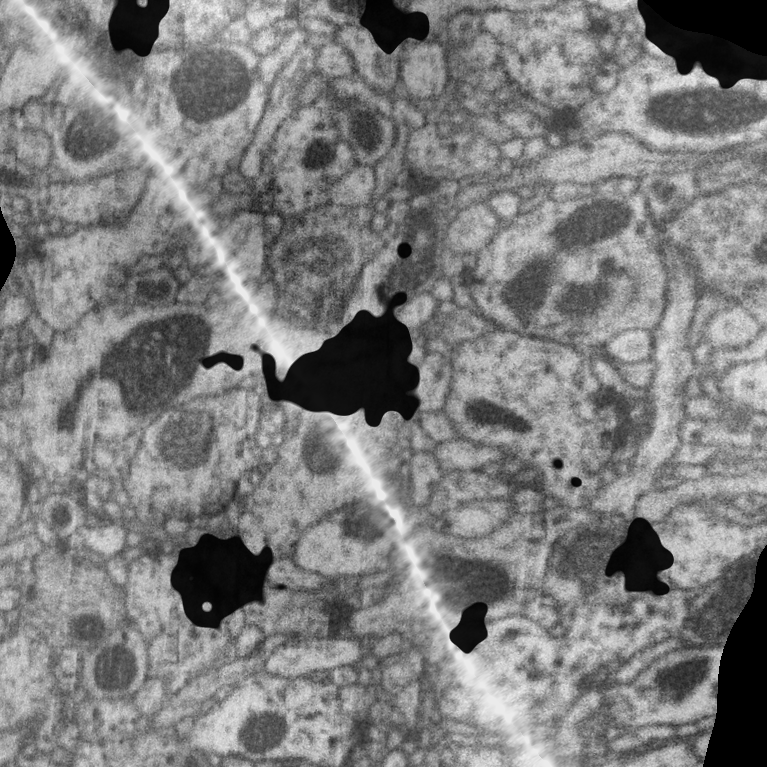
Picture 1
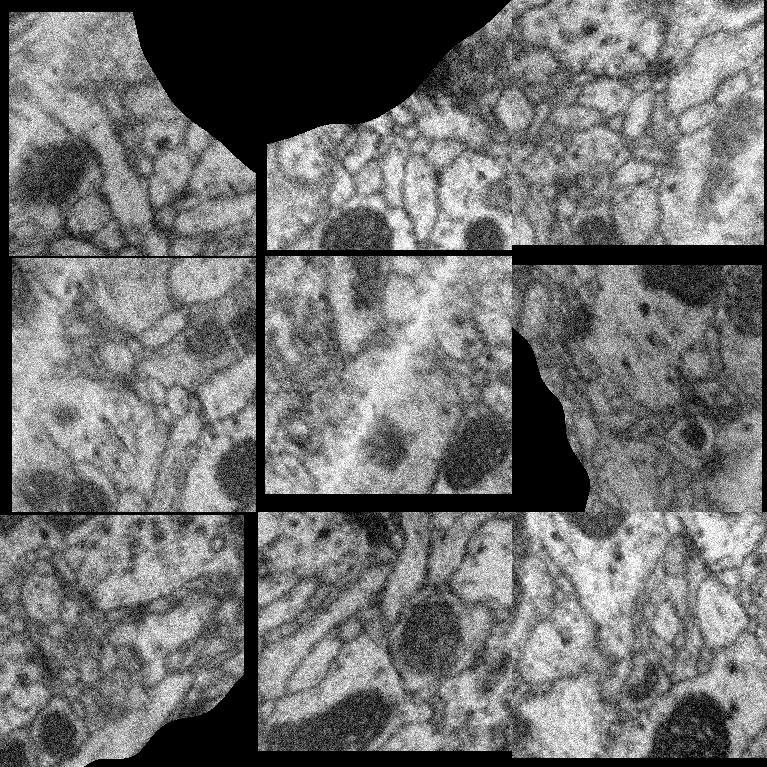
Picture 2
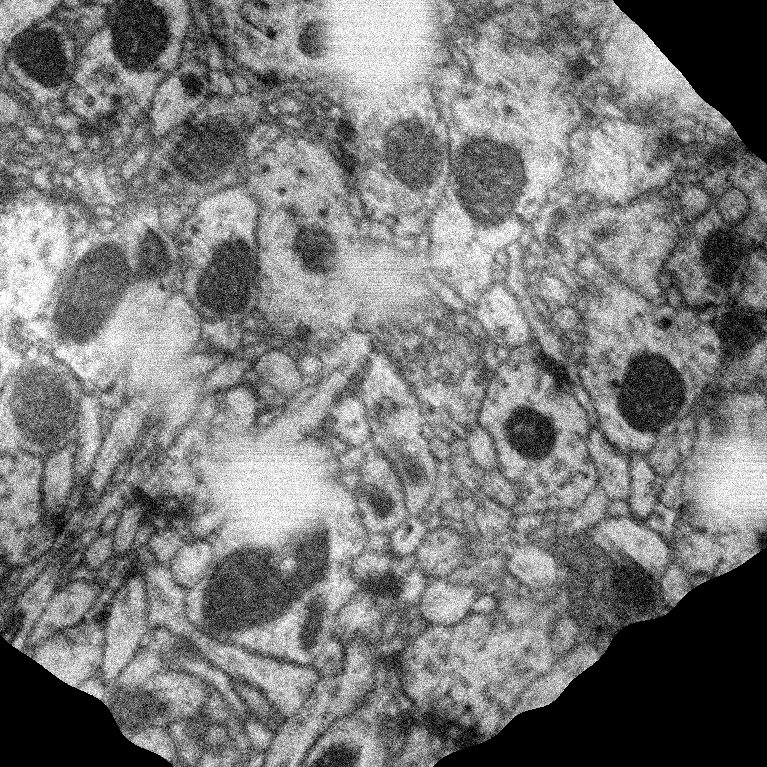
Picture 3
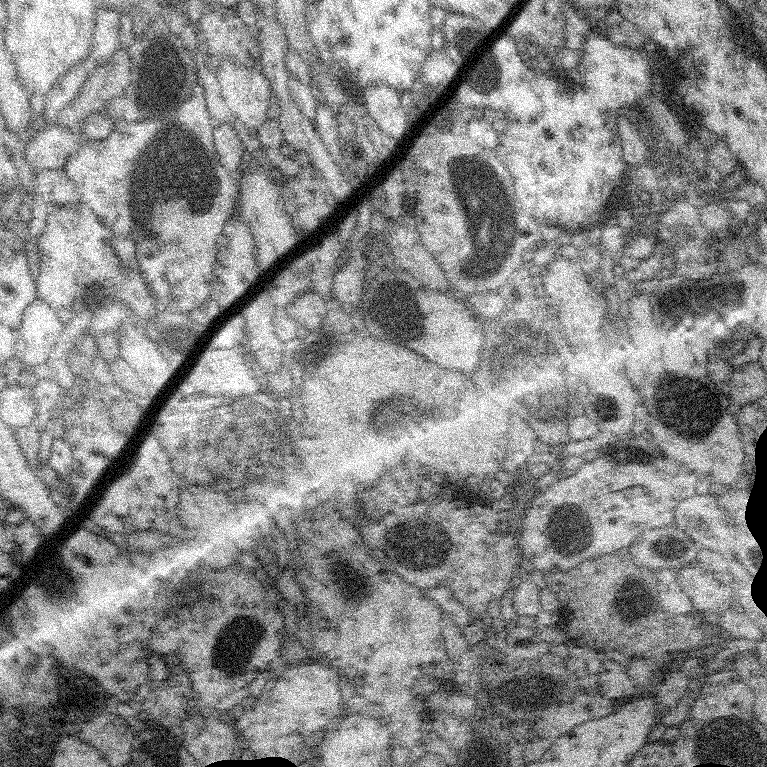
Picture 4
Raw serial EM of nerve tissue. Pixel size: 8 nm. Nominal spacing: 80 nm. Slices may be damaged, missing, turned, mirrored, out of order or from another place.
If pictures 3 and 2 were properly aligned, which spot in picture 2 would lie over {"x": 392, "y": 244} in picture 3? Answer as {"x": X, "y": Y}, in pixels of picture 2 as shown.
{"x": 306, "y": 450}

